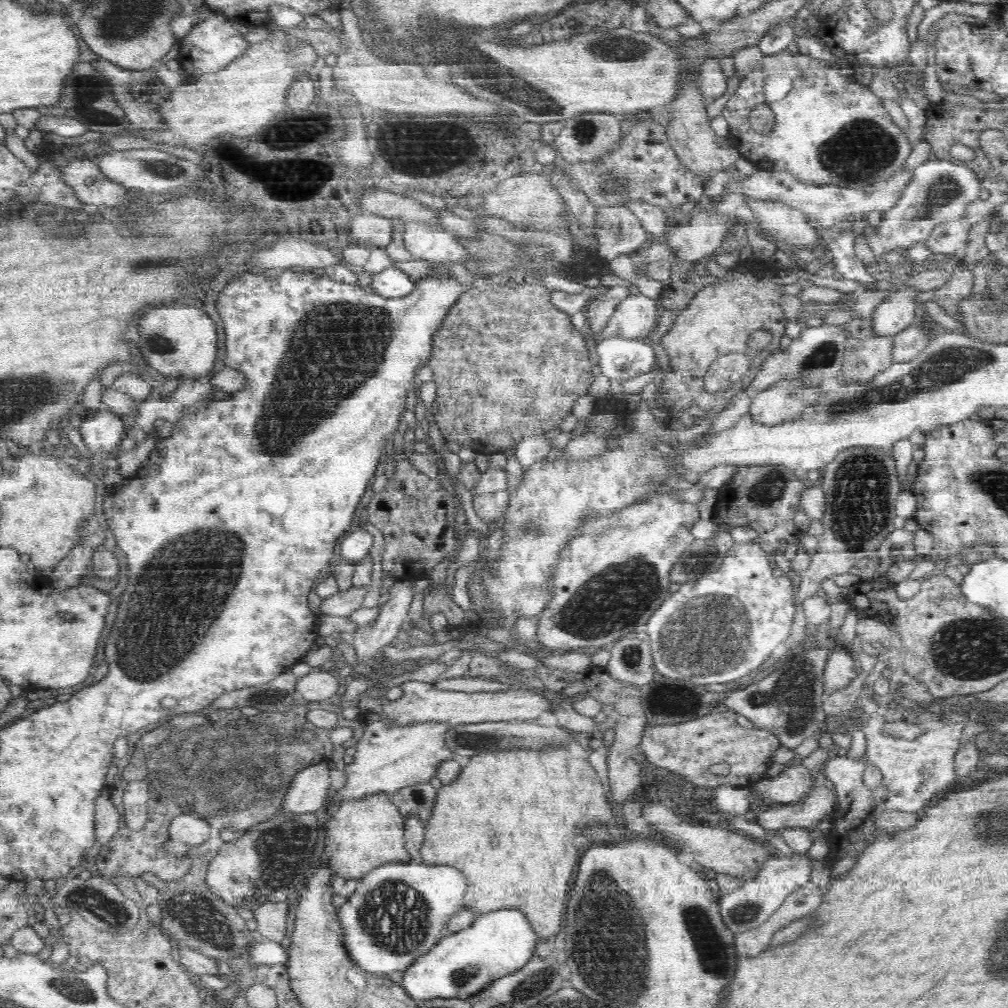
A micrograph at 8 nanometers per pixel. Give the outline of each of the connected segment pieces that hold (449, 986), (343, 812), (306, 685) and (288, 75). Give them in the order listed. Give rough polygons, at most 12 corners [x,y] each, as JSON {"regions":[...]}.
{"regions":[[[516,910],[478,914],[404,971],[416,1001],[469,1000],[526,966]],[[385,792],[345,799],[326,824],[338,877],[410,862]],[[313,669],[298,679],[300,701],[332,701],[338,681]],[[252,44],[157,106],[136,131],[172,147],[250,136],[286,108],[311,44]]]}

